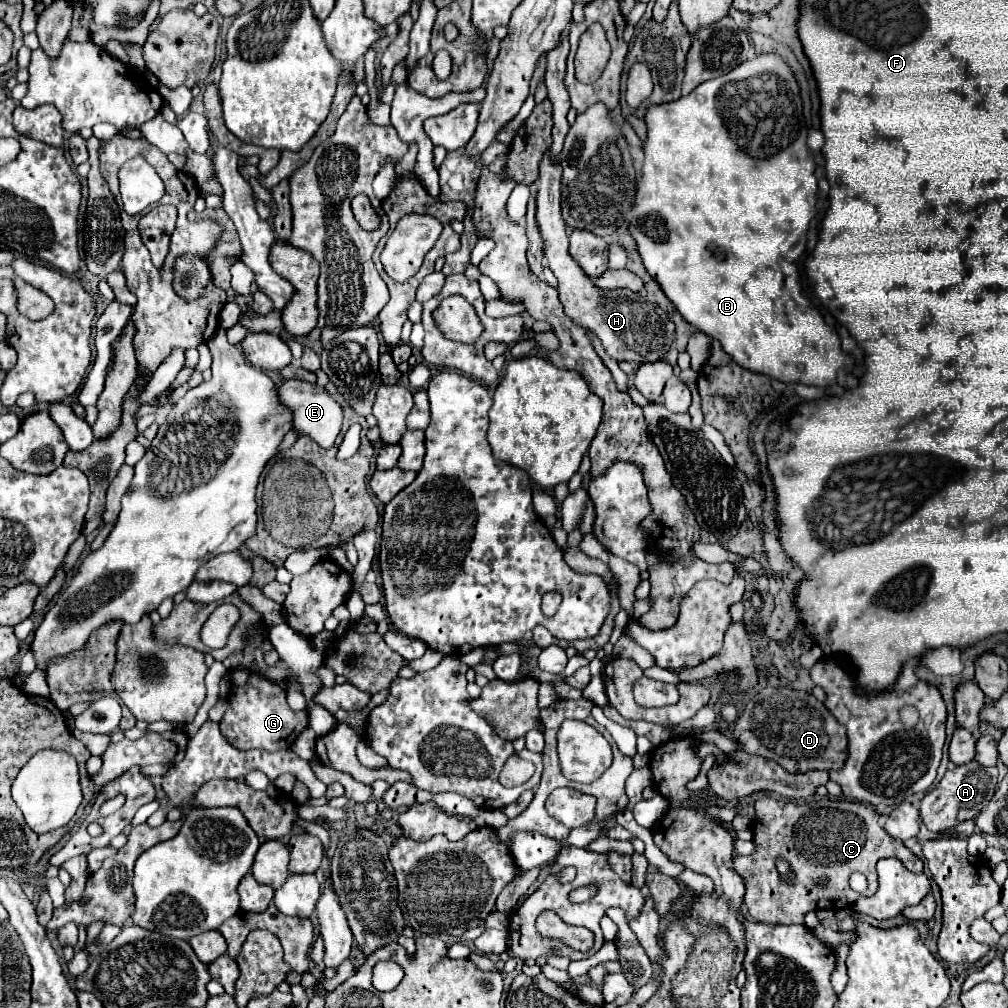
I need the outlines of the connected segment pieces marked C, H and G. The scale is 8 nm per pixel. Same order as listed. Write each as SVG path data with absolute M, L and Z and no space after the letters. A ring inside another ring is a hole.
M763 797L755 801L753 819L753 843L755 851L747 857L735 857L733 869L739 871L747 881L745 905L755 921L771 925L793 925L803 923L803 915L813 909L839 911L853 905L861 893L849 887L849 875L859 871L867 877L869 889L863 895L873 895L877 891L875 863L885 857L897 857L903 865L913 871L923 871L923 861L913 855L901 841L895 841L879 825L879 813L867 803L847 801L843 797L809 797L807 801L791 803L773 797ZM777 855L785 857L793 871L793 885L799 893L791 893L791 883L783 883L777 869ZM825 877L827 885L813 885L817 879Z
M549 155L541 161L541 175L539 175L539 193L537 193L537 221L539 229L545 239L545 257L549 261L551 271L559 279L559 299L565 307L565 313L583 325L585 329L593 331L605 351L617 361L633 361L633 363L647 363L663 359L665 353L675 345L675 325L671 317L651 301L645 301L639 293L629 289L599 289L593 281L575 265L567 247L567 231L565 221L561 217L561 165L553 165Z
M237 669L231 673L229 709L219 725L221 725L221 733L233 747L241 751L289 749L295 737L307 727L307 723L309 723L307 709L293 711L287 703L287 693L281 691L277 685L273 685L263 675L243 673L243 669Z

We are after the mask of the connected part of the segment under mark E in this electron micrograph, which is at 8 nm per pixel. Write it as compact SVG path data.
M291 379L285 381L279 387L279 397L283 405L293 409L293 427L299 431L299 435L309 435L313 437L321 447L331 447L341 431L341 421L343 421L343 407L319 385L311 385L301 379Z

